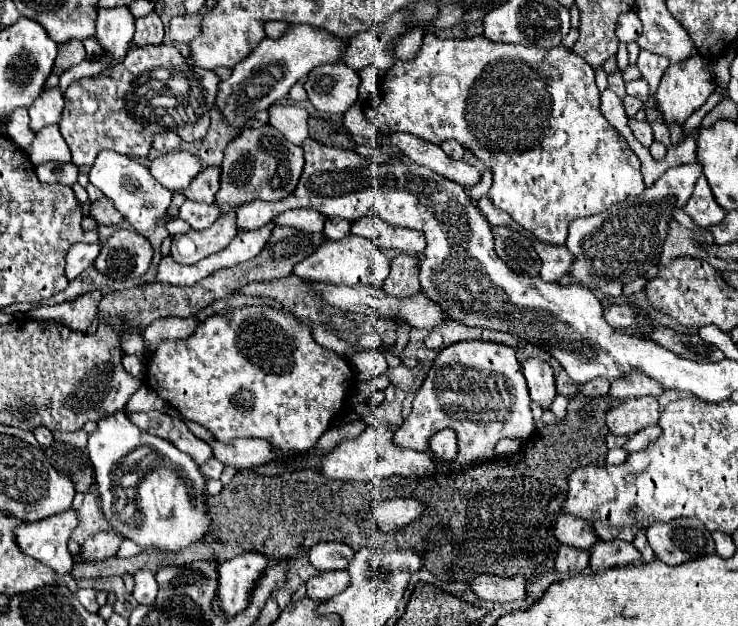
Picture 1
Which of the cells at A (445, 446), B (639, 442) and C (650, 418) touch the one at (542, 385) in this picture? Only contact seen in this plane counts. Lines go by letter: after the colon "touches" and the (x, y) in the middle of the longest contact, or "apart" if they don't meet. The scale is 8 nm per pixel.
A: apart
B: apart
C: apart

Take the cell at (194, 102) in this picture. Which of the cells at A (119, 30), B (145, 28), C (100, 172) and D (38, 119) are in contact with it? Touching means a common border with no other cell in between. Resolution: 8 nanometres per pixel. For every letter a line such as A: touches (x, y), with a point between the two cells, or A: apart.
A: touches (124, 56)
B: touches (146, 44)
C: touches (114, 151)
D: touches (62, 109)

